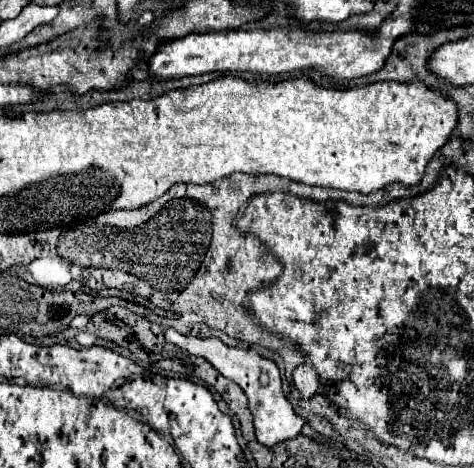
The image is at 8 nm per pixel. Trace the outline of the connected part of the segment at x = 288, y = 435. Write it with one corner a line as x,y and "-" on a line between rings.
166,329
166,341
176,345
178,349
184,349
192,355
204,357
206,361
210,361
224,377
232,379
234,383
238,383
242,387
242,391
248,397
248,407
254,415
254,427
256,427
256,439
266,445
266,447
274,447
286,439
294,439
302,425
306,423
304,417
296,415
292,403
284,397
282,393
282,379
280,379
280,371
276,367
276,363
272,359
264,359
260,357
256,351
252,349
238,349
238,347
228,347
224,345
220,339
202,339
202,337
188,337
182,335
174,329

